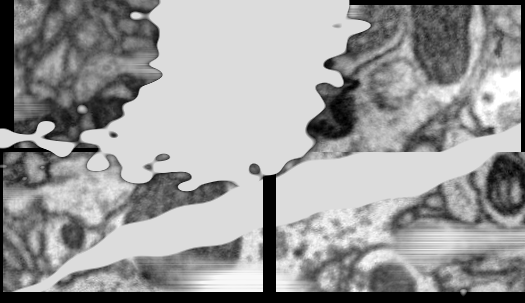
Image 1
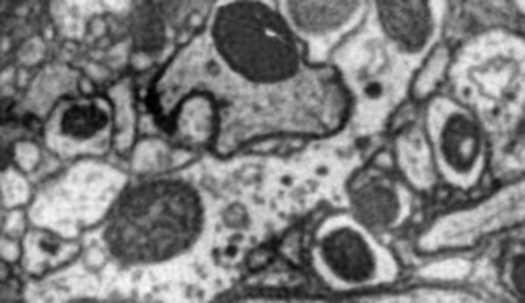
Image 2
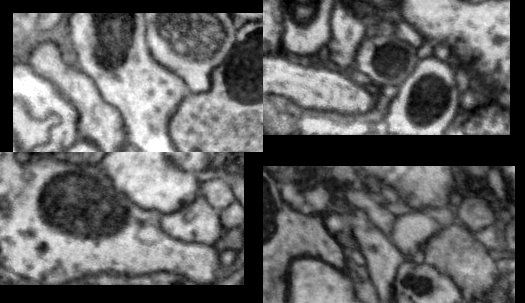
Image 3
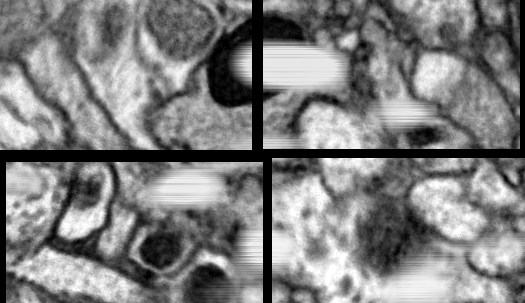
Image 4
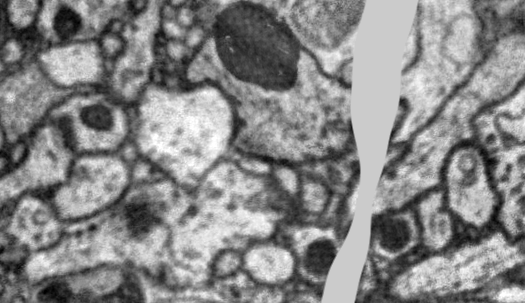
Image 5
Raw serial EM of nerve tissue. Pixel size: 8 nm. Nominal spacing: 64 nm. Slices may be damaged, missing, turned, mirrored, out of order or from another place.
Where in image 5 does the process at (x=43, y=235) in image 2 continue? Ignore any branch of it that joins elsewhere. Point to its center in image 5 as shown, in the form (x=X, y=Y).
(x=32, y=221)

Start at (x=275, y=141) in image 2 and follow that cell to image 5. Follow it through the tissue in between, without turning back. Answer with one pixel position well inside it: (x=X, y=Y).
(x=254, y=165)

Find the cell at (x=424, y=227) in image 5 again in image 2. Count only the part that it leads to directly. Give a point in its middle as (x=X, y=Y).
(x=413, y=156)

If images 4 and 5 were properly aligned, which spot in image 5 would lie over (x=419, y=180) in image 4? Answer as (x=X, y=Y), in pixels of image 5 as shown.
(x=114, y=159)

